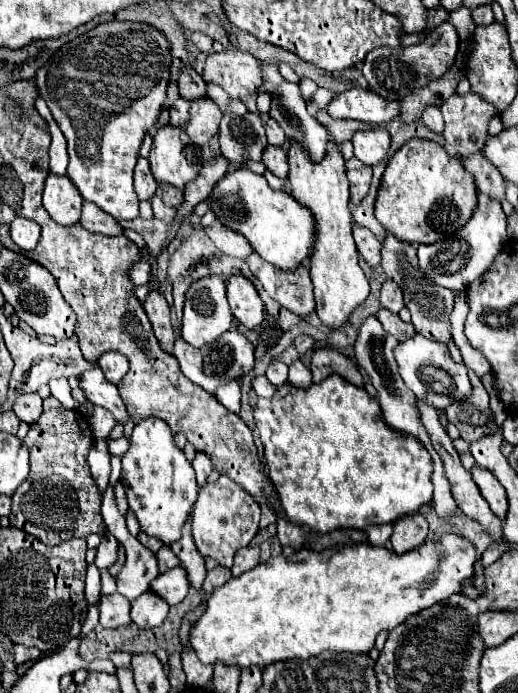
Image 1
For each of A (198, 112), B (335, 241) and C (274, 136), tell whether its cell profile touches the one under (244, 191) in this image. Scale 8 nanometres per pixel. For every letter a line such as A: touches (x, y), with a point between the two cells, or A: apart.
A: apart
B: touches (312, 217)
C: apart

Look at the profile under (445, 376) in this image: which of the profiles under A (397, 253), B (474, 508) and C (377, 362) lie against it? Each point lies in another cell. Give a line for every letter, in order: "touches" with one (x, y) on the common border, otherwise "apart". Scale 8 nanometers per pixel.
A: touches (431, 338)
B: touches (426, 402)
C: touches (399, 373)

